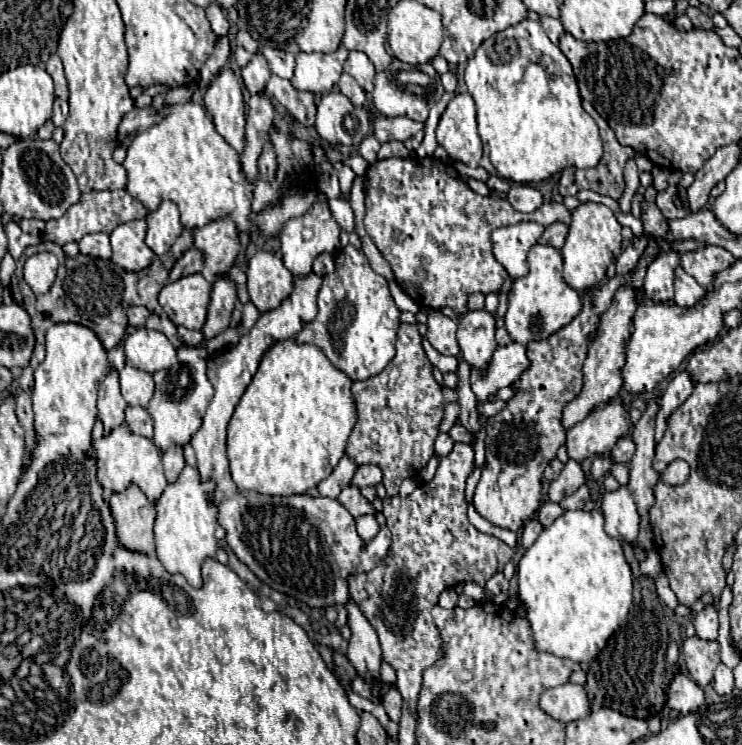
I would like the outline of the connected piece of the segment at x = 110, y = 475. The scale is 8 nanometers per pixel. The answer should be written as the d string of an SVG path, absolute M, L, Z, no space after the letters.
M126 424L122 428L116 428L110 436L102 436L94 444L94 454L98 460L98 482L104 490L110 492L124 492L130 484L136 484L152 504L158 502L162 496L164 488L168 486L164 478L164 468L162 468L162 456L158 448L154 448L154 442L142 436L134 436Z

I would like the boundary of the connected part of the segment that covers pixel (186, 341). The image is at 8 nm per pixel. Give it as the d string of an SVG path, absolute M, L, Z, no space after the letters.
M178 326L178 338L184 346L200 346L204 342L204 336L202 332L198 330L188 330L184 326Z

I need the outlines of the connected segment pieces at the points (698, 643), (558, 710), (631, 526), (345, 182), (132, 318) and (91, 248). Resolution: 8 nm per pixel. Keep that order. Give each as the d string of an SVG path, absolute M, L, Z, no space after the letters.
M698 636L684 638L682 644L684 664L692 680L704 688L712 682L714 668L720 664L720 644L718 640L702 640Z
M572 682L548 688L540 696L540 708L552 716L554 720L560 720L564 724L580 720L590 714L590 702L582 686L576 686Z
M626 486L614 492L604 492L602 514L606 518L608 536L616 540L624 540L624 542L636 542L640 516L638 516L634 498Z
M332 162L332 168L336 170L338 178L340 178L340 190L342 190L342 198L348 200L348 194L350 194L350 188L352 188L352 180L356 178L354 170L346 164L346 162Z
M128 306L126 308L126 318L128 318L130 326L140 328L146 322L148 316L150 316L150 312L146 308L142 308L142 306Z
M86 234L78 242L78 248L80 248L80 254L94 256L94 258L104 258L104 260L108 260L110 254L112 254L108 234Z

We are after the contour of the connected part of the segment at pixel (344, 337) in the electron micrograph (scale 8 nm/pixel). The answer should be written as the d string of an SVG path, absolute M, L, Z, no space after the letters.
M350 244L342 248L336 258L336 272L324 276L324 284L318 292L318 310L318 316L302 328L296 342L318 346L332 366L342 370L352 382L380 374L394 358L400 310L392 300L386 278L372 270L364 252Z

